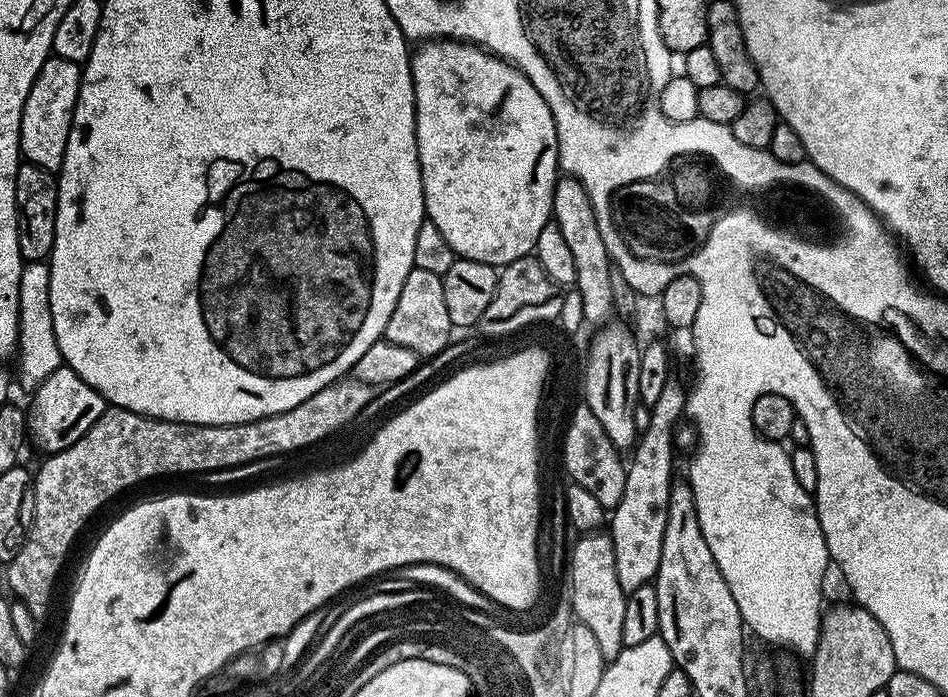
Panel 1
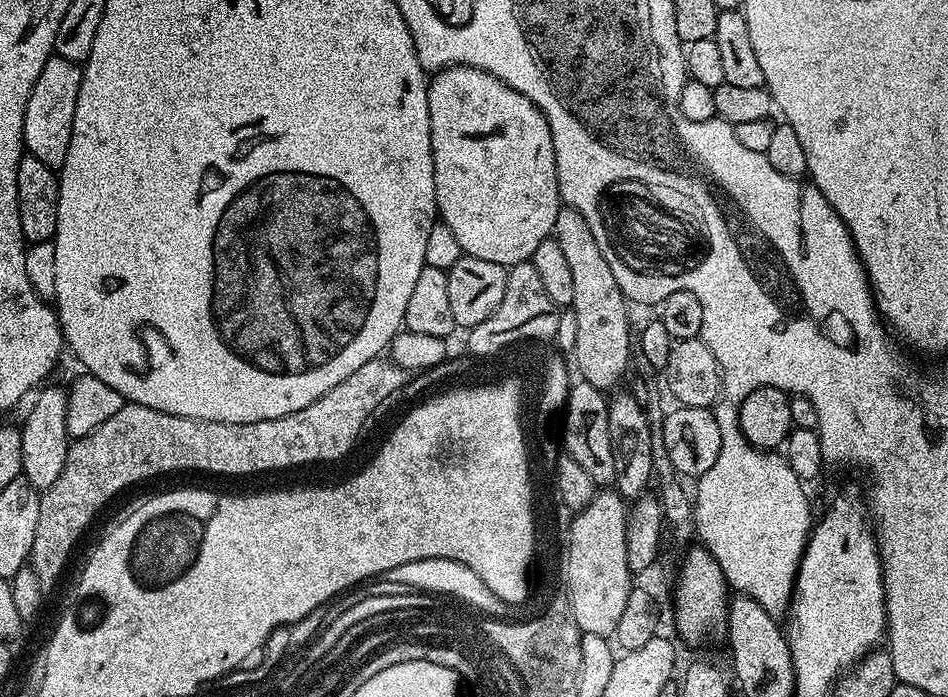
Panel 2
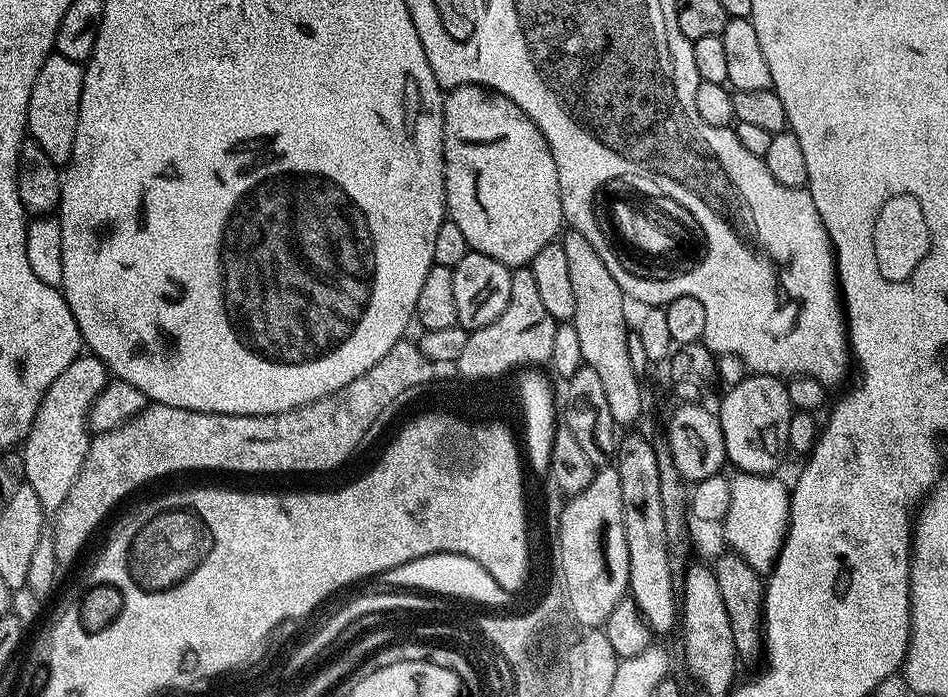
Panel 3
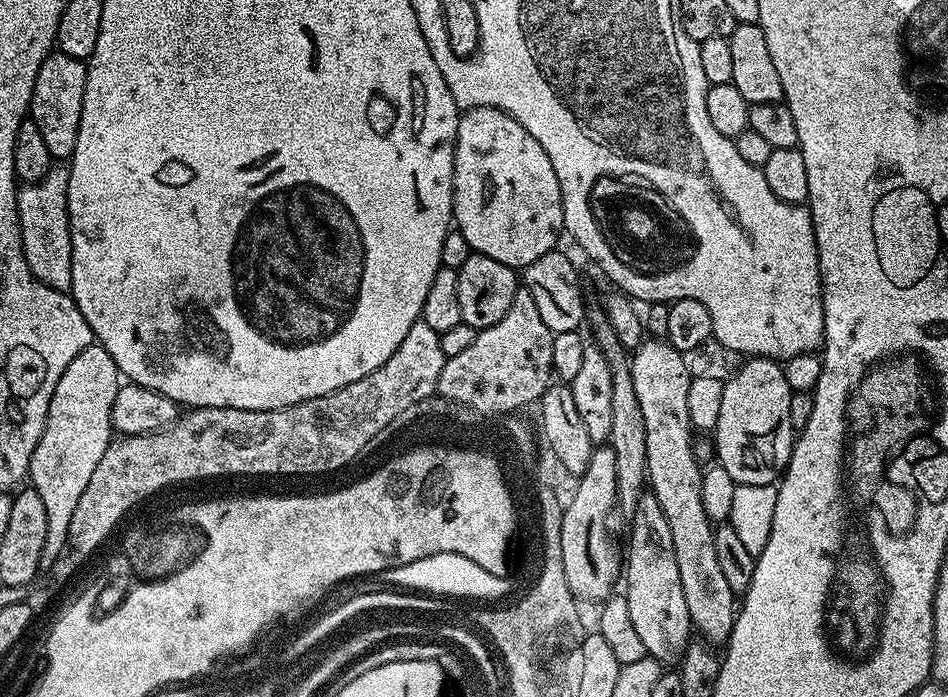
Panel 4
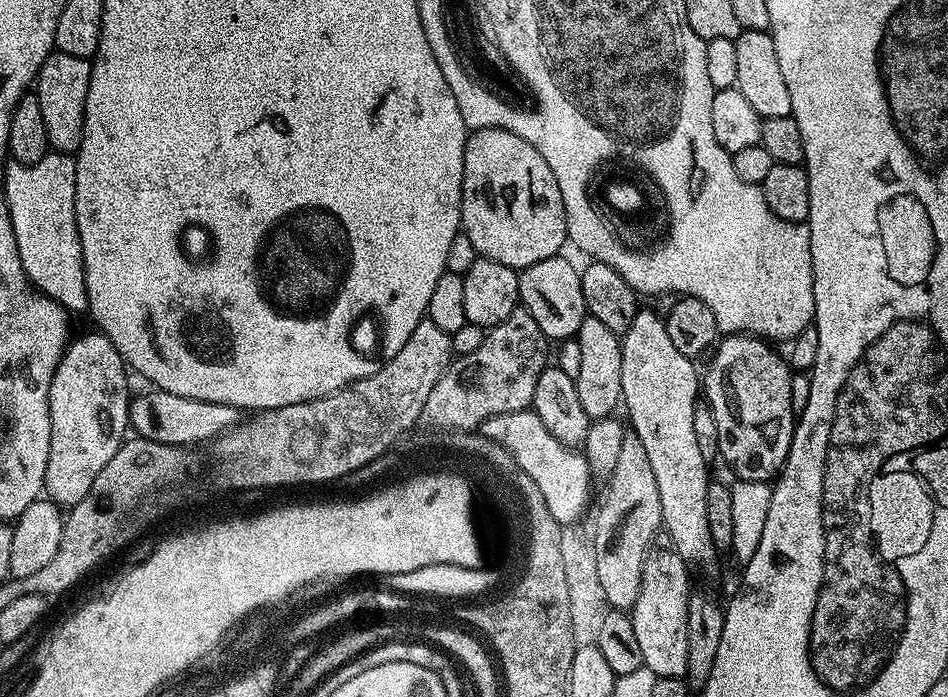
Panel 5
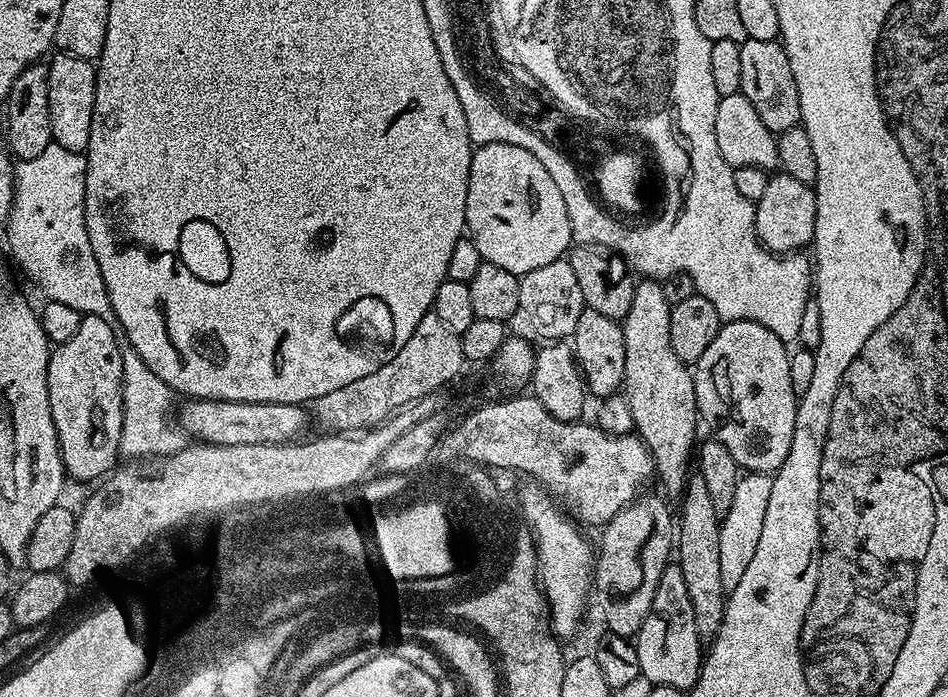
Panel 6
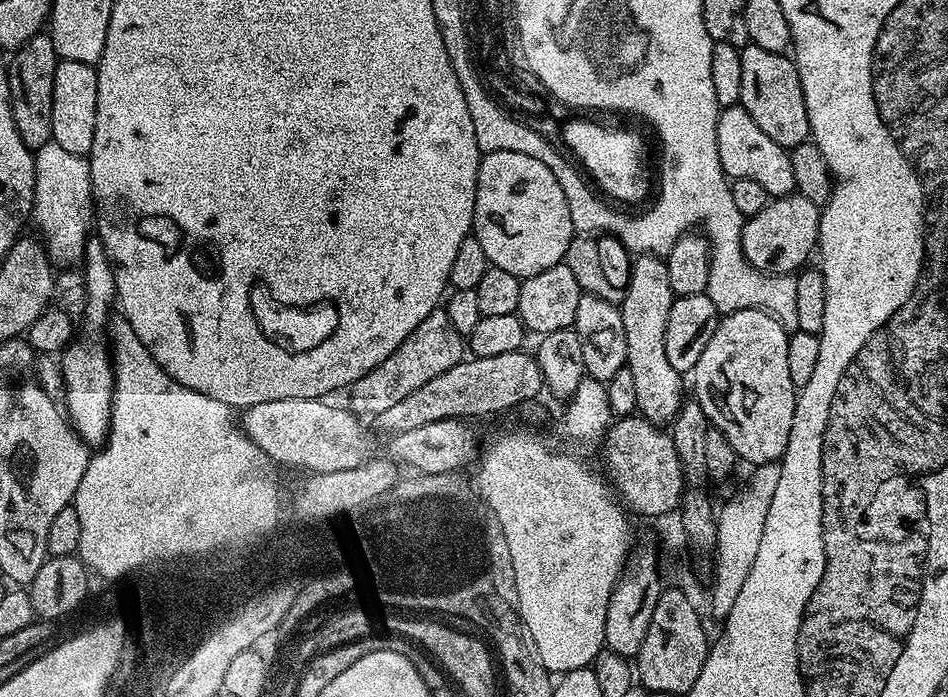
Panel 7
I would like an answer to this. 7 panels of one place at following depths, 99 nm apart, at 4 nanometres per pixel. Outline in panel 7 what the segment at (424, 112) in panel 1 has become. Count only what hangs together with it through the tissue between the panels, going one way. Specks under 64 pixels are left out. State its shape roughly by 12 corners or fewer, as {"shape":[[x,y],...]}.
{"shape":[[481,155],[472,226],[489,265],[521,278],[574,235],[550,166]]}

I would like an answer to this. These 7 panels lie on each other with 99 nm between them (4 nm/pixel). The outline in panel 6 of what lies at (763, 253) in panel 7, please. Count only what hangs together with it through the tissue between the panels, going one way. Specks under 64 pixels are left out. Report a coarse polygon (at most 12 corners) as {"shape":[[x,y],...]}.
{"shape":[[769,175],[755,201],[756,237],[770,252],[807,249],[816,190]]}

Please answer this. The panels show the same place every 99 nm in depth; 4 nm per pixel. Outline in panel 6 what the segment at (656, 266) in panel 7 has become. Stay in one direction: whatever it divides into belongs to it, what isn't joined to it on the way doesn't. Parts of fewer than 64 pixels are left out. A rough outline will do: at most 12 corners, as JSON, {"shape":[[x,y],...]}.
{"shape":[[644,278],[622,321],[635,435],[676,498],[694,460],[692,372]]}

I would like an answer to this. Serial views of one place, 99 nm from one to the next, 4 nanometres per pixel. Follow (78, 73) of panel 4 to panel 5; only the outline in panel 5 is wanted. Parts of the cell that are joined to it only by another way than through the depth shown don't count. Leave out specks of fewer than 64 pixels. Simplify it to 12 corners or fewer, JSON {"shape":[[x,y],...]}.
{"shape":[[52,51],[34,81],[49,145],[84,139],[92,64]]}

